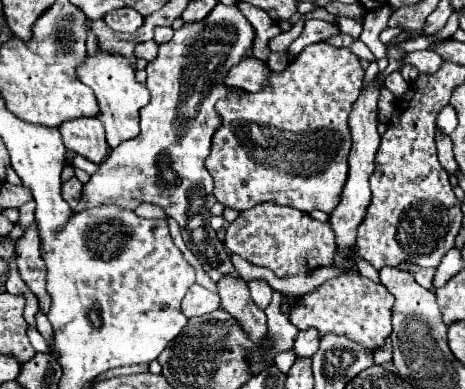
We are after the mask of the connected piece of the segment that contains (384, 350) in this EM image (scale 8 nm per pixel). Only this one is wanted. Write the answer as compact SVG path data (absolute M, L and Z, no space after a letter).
M388 337L385 340L385 345L374 353L374 362L376 365L381 365L384 362L388 362L392 359L392 345L391 339Z

